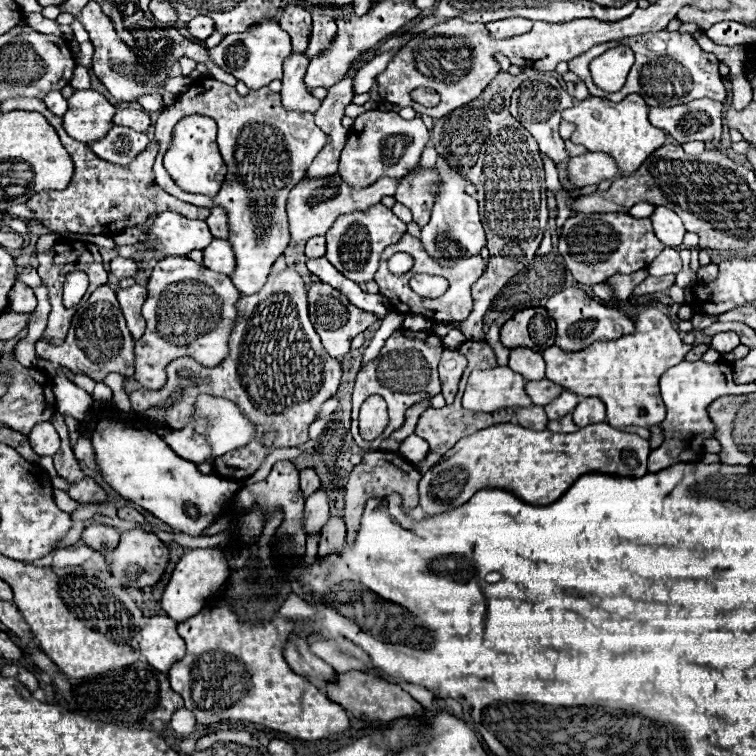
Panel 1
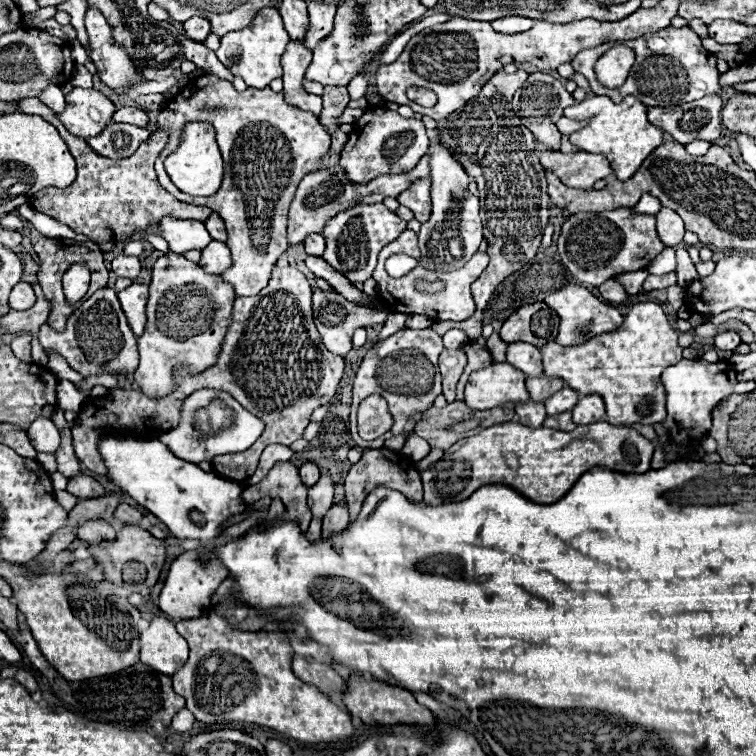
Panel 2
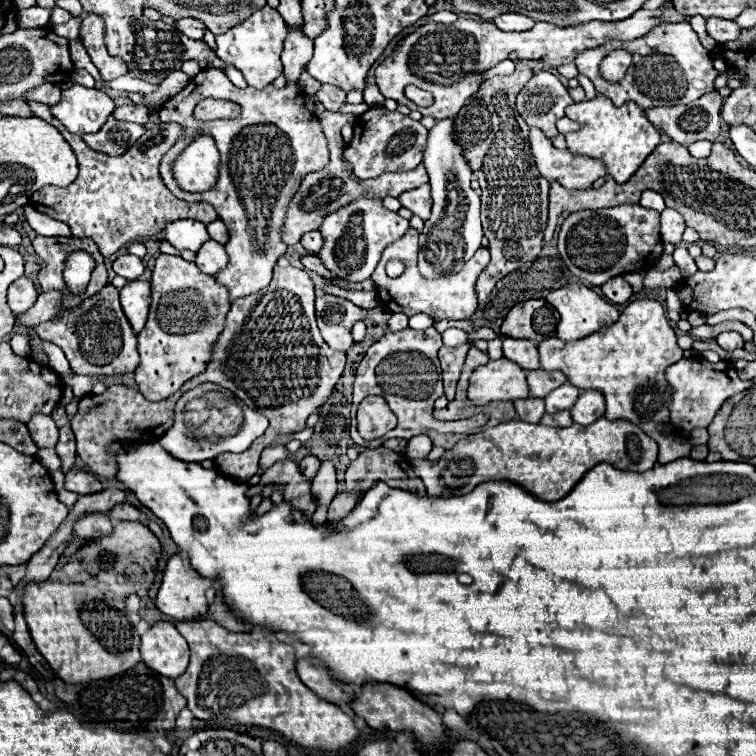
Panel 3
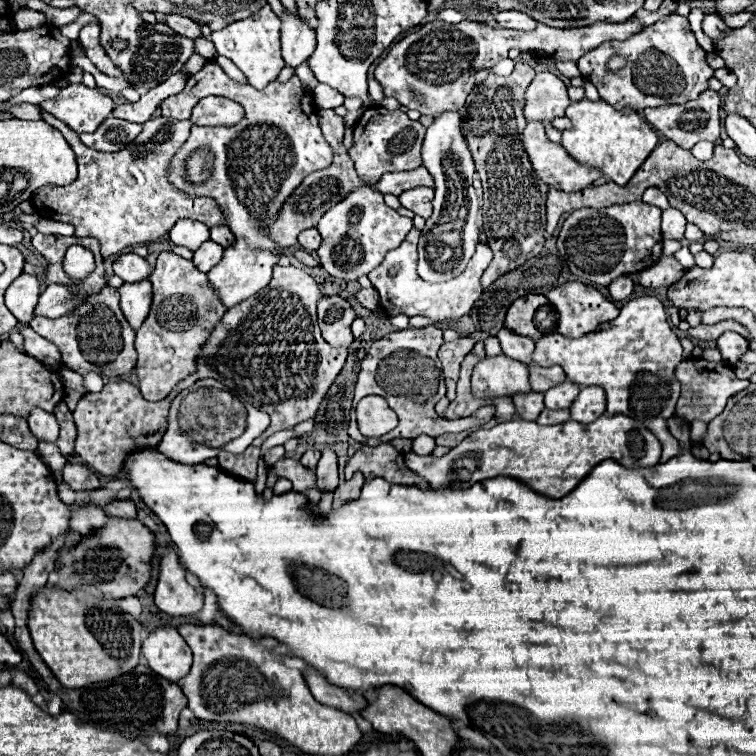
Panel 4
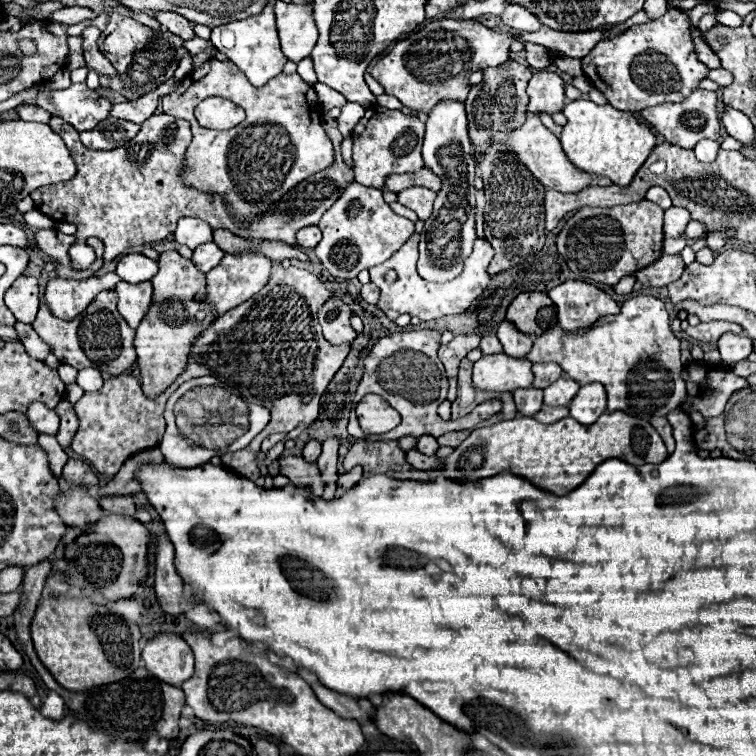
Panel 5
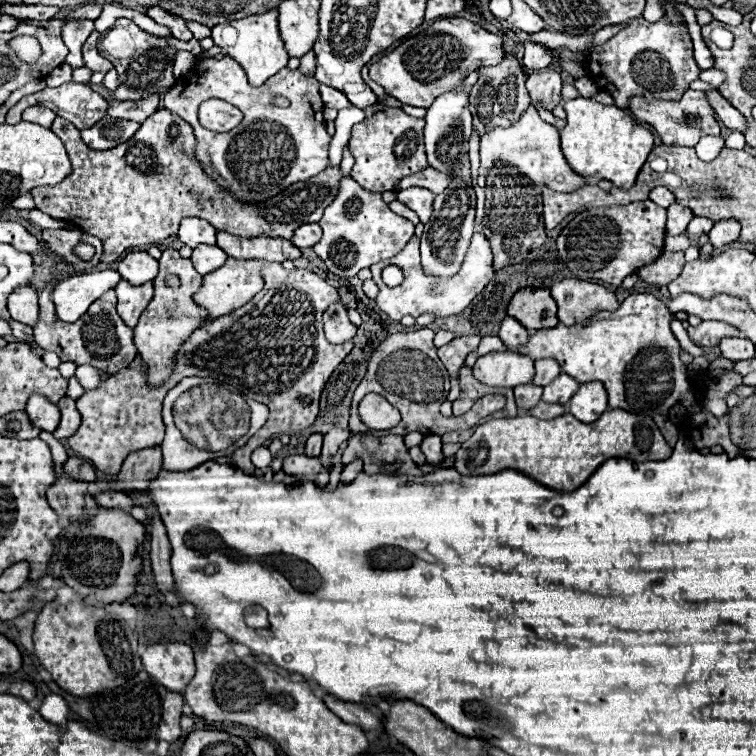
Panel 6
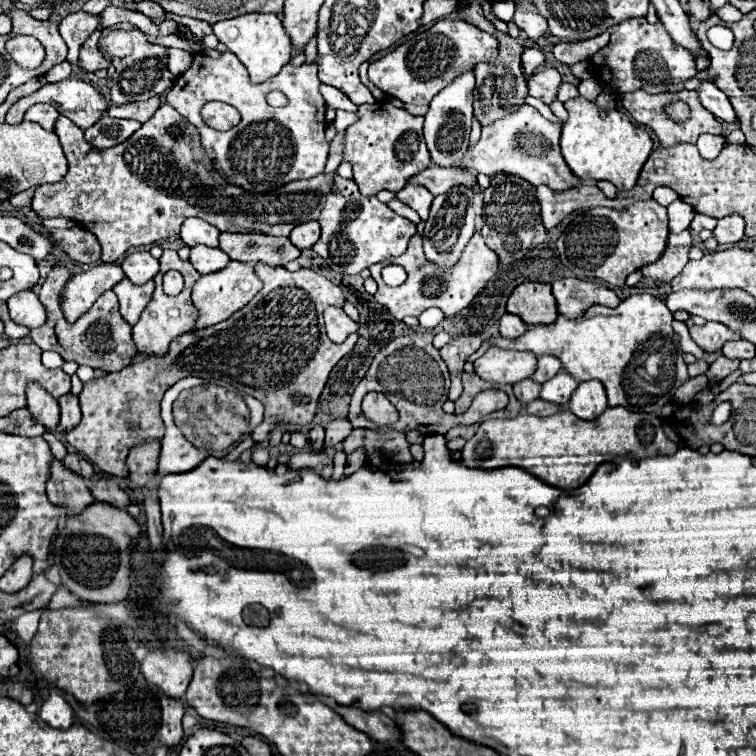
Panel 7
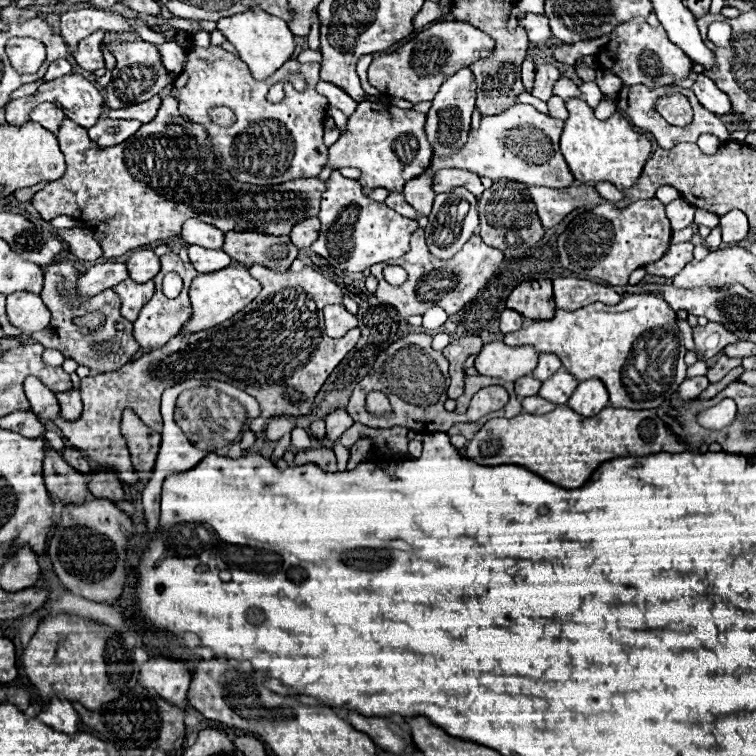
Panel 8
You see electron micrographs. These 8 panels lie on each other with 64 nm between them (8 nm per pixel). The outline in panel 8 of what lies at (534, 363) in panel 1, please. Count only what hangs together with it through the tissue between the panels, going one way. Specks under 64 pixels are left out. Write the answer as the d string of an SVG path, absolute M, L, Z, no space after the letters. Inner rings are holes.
M504 310L502 316L500 316L500 330L502 330L504 334L516 332L516 328L522 328L522 320L524 320L524 318L522 318L518 312L514 312L514 310Z

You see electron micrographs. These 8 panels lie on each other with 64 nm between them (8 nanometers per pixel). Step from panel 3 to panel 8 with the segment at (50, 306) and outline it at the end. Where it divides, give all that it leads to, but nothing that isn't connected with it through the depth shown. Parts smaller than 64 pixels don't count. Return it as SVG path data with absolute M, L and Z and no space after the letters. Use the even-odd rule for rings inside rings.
M104 262L94 264L88 272L84 272L76 282L76 294L84 300L96 296L96 292L104 292L104 288L112 288L128 278L126 264L120 262Z

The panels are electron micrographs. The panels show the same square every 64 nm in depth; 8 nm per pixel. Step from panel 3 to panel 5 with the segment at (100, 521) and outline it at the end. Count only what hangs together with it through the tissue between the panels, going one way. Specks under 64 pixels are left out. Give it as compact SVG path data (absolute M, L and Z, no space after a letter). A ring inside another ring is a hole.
M72 486L68 494L60 494L56 498L56 508L68 526L88 528L88 524L96 524L104 510L98 506L98 500L86 494L86 488Z

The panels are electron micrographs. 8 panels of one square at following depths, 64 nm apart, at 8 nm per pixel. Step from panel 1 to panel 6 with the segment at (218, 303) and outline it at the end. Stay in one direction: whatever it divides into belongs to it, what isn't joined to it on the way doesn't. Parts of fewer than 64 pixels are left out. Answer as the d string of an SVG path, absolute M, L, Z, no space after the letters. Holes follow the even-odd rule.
M164 250L160 262L160 272L158 276L152 280L154 282L154 298L148 304L148 308L142 312L138 326L134 328L134 344L138 348L138 354L142 358L142 364L148 372L148 384L150 386L160 386L168 380L168 376L172 376L172 368L176 368L176 354L182 348L184 340L188 340L188 336L198 330L204 320L208 318L208 310L200 308L192 296L200 290L202 284L202 276L192 268L192 262L188 258L182 258L178 254L178 250ZM166 276L178 276L180 278L180 288L170 288L166 284Z

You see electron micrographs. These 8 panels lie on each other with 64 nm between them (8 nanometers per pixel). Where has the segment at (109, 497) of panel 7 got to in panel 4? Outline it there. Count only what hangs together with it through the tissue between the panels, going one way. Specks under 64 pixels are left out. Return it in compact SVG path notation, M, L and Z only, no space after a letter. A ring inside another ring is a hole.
M116 500L104 506L104 512L108 516L116 516L116 518L136 518L136 506L132 500Z

